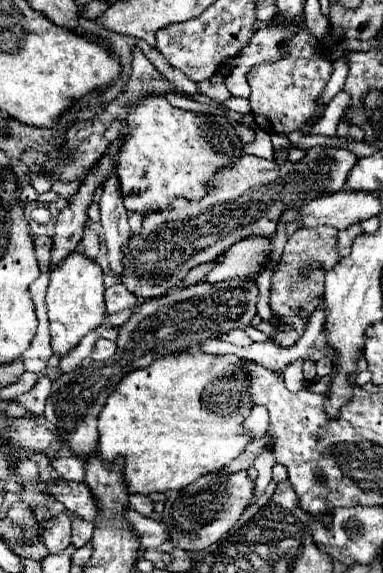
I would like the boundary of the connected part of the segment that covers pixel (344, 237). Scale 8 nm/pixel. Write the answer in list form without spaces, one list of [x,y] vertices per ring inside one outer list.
[[[352,225],[352,227],[344,229],[344,231],[340,231],[340,233],[338,233],[338,253],[340,253],[342,257],[346,257],[346,255],[350,253],[350,247],[352,247],[354,239],[356,239],[358,235],[362,235],[362,233],[364,233],[364,229],[362,229],[360,225]]]

